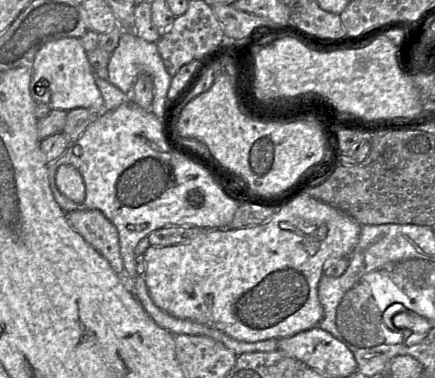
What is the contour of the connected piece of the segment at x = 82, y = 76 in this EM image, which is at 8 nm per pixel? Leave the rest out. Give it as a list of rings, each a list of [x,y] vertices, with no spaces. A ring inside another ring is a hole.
[[[65,37],[45,43],[32,62],[30,93],[36,103],[47,104],[51,110],[69,111],[87,108],[103,111],[103,97],[96,85],[95,74],[88,60],[88,52],[79,38]]]

